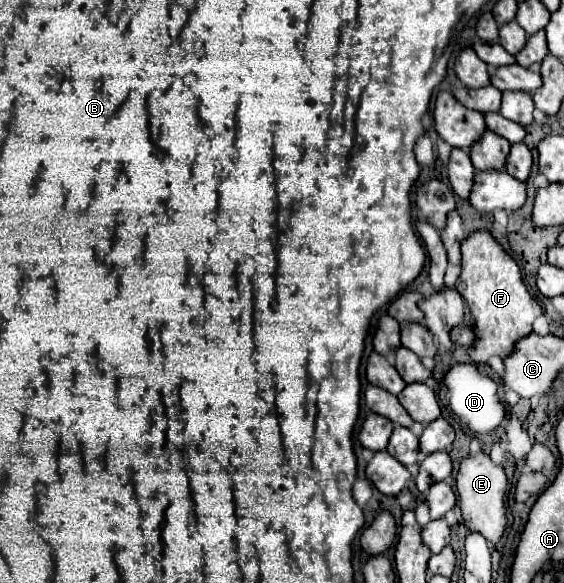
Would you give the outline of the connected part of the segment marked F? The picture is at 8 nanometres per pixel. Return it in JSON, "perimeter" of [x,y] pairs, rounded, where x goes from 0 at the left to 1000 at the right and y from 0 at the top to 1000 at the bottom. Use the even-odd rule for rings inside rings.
{"perimeter":[[[863,395],[835,398],[817,419],[817,432],[821,463],[807,494],[824,511],[839,542],[842,587],[832,597],[832,607],[842,624],[863,624],[871,611],[892,617],[899,607],[913,604],[913,590],[924,580],[945,569],[945,552],[963,539],[963,532],[927,487],[924,460],[913,443],[906,443]]]}

